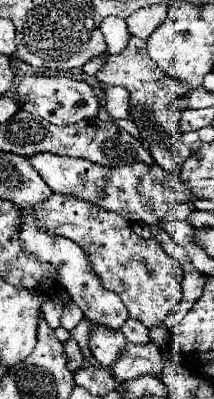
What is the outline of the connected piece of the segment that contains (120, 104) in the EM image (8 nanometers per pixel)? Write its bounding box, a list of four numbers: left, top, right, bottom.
[106,85,132,119]

